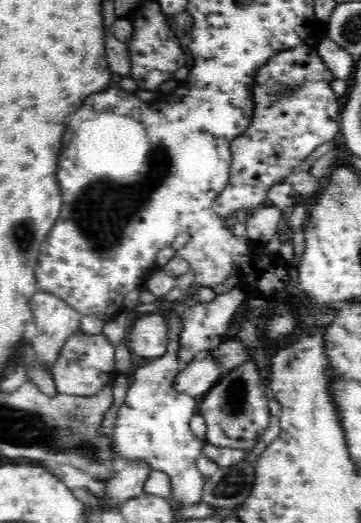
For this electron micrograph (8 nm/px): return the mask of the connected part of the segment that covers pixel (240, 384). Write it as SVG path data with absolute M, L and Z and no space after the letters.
M256 354L250 357L248 363L226 371L218 383L199 398L198 416L202 416L206 423L206 443L220 447L234 449L250 449L256 445L264 429L270 421L269 403L266 396L266 386L262 382Z

